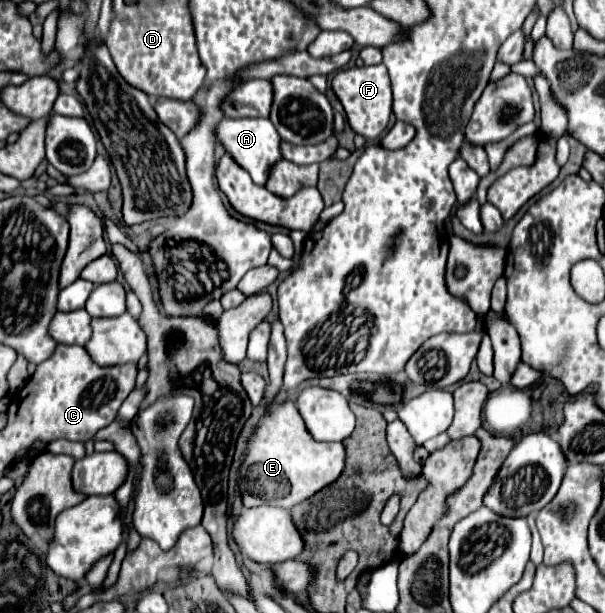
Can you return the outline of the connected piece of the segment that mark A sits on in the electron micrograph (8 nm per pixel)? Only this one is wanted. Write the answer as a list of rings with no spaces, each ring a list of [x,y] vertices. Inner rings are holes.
[[[222,118],[216,126],[216,140],[234,158],[234,162],[240,164],[260,186],[266,184],[274,162],[282,158],[280,136],[268,118]]]

